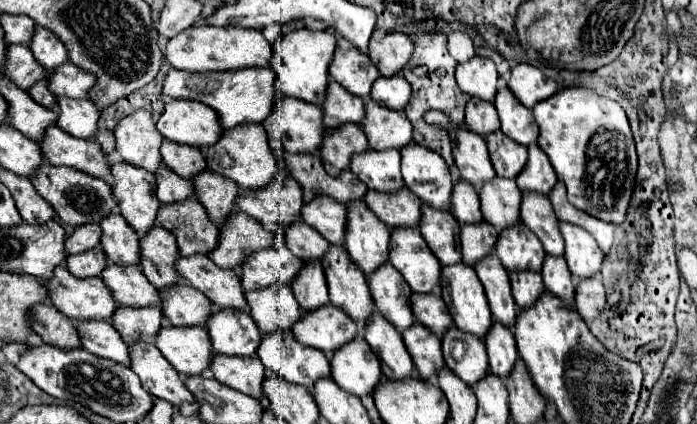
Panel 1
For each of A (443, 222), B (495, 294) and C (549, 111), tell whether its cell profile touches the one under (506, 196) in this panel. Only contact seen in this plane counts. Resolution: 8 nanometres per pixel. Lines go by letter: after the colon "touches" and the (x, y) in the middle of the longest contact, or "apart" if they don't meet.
A: apart
B: apart
C: apart

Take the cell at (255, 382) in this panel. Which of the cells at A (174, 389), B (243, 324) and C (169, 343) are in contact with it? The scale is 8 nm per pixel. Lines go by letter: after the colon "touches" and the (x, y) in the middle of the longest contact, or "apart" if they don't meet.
A: apart
B: touches (231, 355)
C: touches (211, 361)

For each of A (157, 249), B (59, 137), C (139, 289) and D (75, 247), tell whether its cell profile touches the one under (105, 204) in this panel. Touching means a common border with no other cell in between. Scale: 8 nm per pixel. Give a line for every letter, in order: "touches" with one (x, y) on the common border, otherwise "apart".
A: apart
B: touches (78, 170)
C: apart
D: touches (86, 223)

